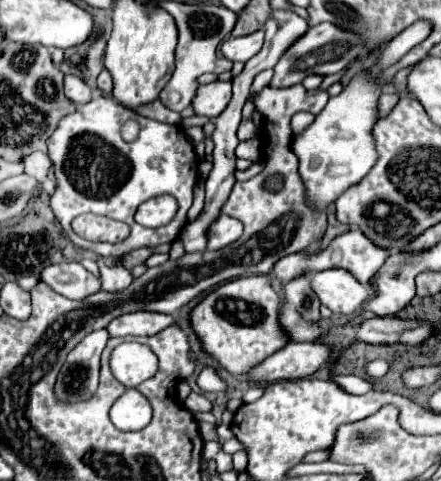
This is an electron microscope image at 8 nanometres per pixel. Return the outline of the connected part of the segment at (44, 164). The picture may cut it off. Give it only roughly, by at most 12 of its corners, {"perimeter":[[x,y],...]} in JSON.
{"perimeter":[[46,152],[24,156],[26,172],[34,178],[46,176],[52,162]]}

